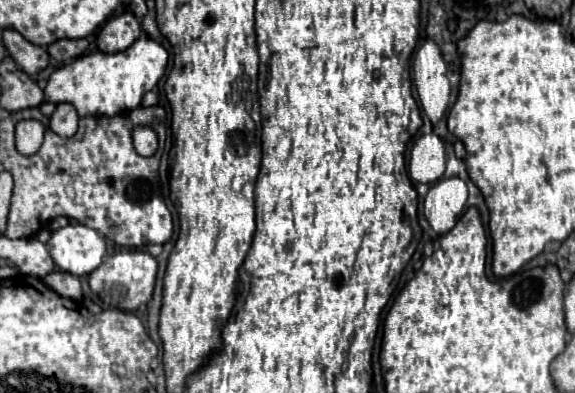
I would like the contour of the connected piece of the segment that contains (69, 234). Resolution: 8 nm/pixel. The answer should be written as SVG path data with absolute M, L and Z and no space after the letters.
M65 225L51 231L45 247L61 271L77 277L97 269L107 253L105 239L85 225Z

